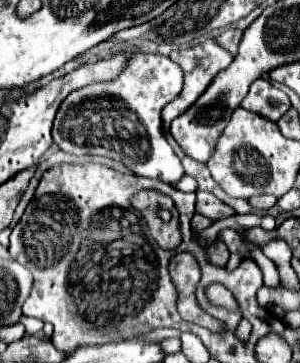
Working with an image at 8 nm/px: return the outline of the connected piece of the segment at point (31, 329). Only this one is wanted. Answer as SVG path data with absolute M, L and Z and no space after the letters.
M22 316L22 318L20 318L20 322L26 326L26 334L28 334L28 336L36 336L36 334L40 334L40 332L42 332L42 326L44 326L44 322L42 322L42 320L26 318L26 316Z

